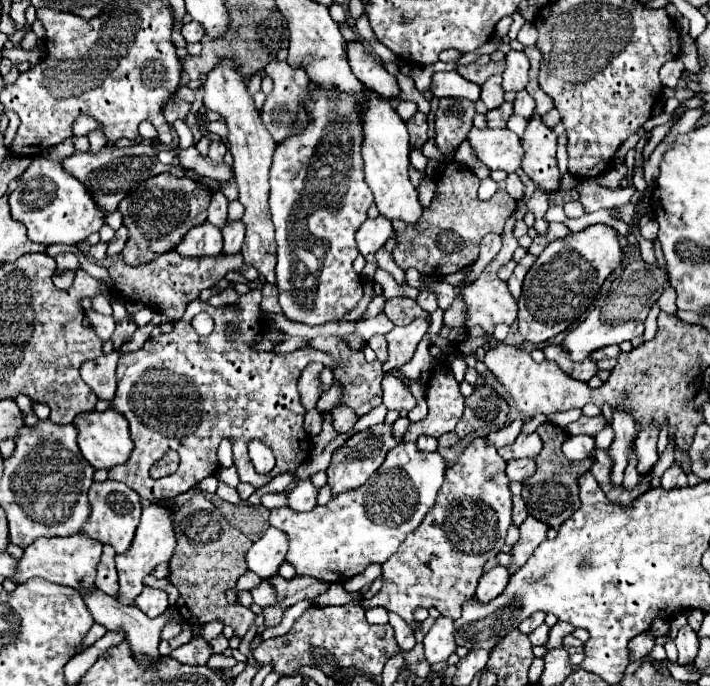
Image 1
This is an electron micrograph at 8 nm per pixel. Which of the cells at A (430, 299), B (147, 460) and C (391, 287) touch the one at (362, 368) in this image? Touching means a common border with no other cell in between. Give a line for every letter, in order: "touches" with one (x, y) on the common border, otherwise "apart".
A: apart
B: touches (324, 352)
C: apart

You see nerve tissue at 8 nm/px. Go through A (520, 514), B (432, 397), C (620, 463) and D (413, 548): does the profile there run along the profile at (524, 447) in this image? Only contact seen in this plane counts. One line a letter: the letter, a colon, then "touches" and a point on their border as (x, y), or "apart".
A: apart
B: apart
C: apart
D: touches (501, 455)

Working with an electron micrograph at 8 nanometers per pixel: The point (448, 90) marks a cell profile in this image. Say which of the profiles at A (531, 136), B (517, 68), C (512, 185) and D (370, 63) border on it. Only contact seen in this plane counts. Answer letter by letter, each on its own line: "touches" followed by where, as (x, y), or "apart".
A: apart
B: apart
C: apart
D: apart

